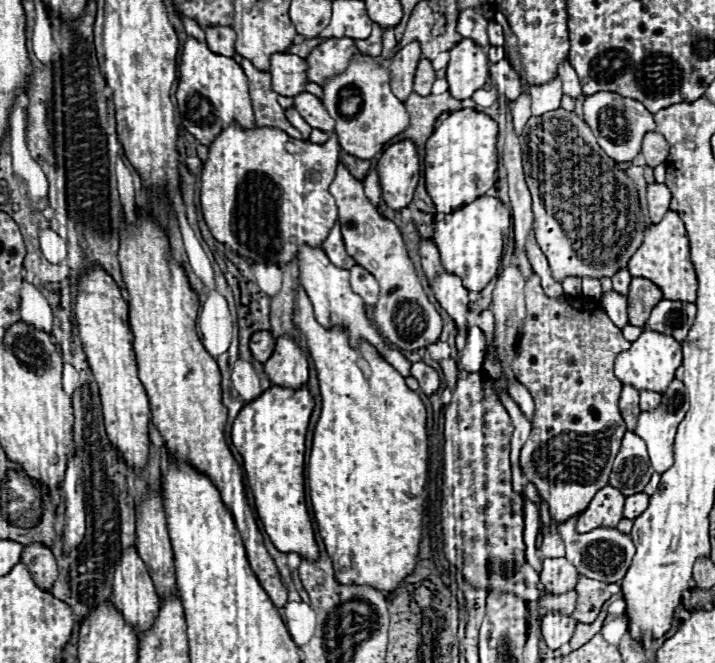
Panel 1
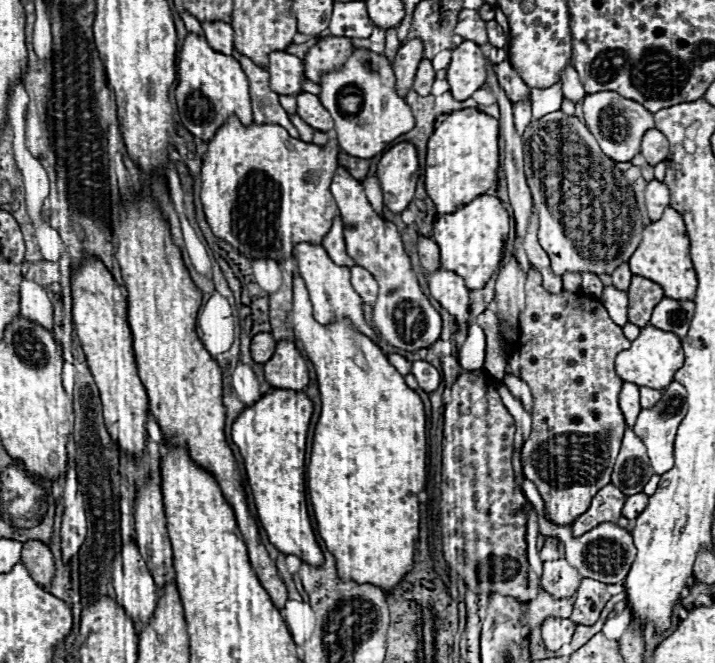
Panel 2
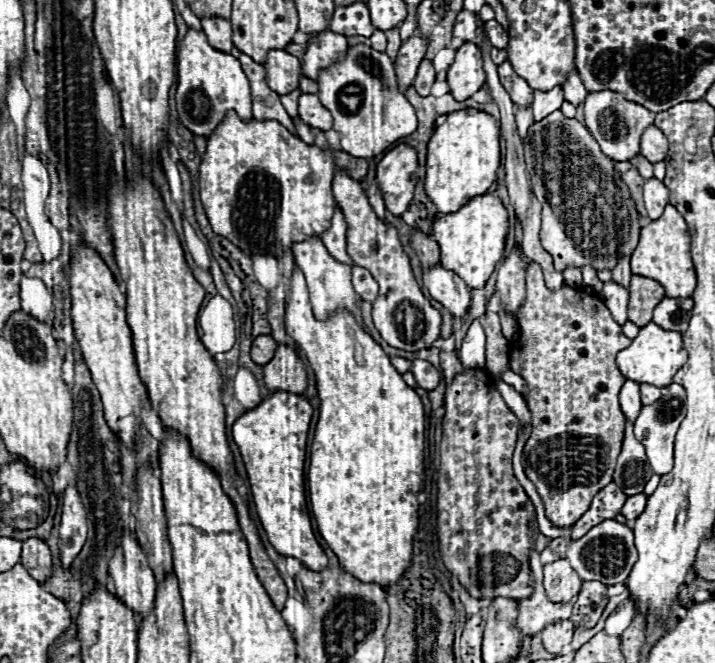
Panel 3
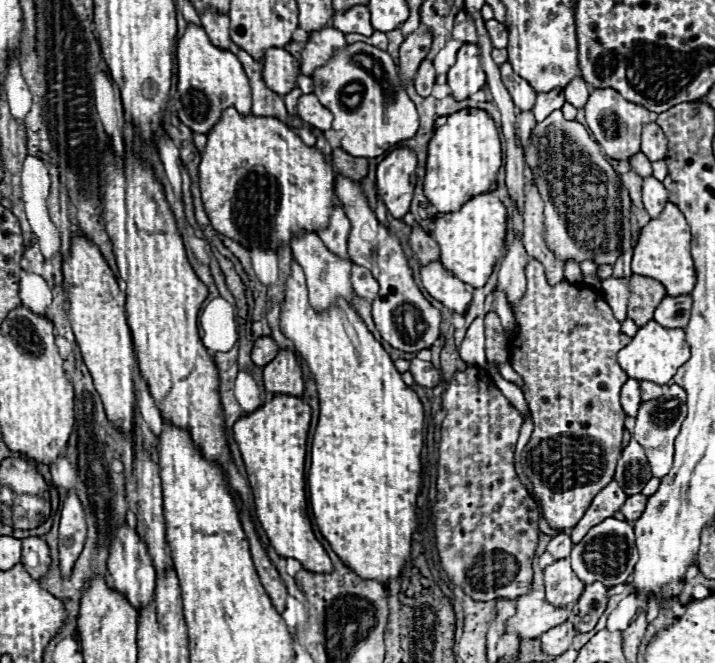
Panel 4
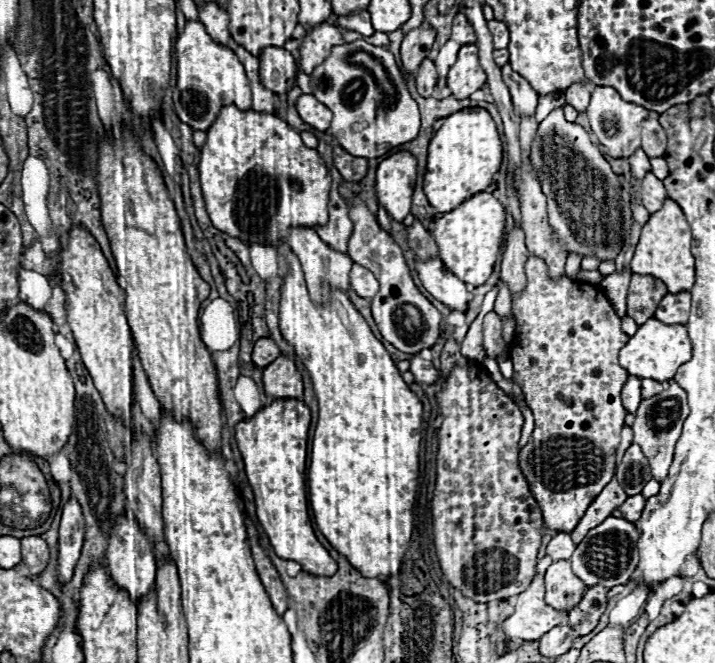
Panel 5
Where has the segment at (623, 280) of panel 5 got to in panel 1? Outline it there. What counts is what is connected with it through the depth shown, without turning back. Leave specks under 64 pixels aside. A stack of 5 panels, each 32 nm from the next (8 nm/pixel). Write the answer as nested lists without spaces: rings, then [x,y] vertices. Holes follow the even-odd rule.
[[[610,290],[608,294],[602,296],[602,306],[608,314],[608,318],[614,322],[614,326],[624,328],[628,324],[628,316],[626,316],[626,298],[616,294],[614,290]]]

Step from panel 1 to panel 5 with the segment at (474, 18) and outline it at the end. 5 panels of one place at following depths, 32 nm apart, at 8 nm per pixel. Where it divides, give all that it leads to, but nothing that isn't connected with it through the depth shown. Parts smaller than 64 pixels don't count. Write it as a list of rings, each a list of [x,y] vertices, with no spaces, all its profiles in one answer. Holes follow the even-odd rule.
[[[458,12],[454,18],[452,40],[460,42],[460,44],[474,44],[476,42],[476,32],[474,32],[472,24],[466,20],[466,16],[462,16],[462,12]]]

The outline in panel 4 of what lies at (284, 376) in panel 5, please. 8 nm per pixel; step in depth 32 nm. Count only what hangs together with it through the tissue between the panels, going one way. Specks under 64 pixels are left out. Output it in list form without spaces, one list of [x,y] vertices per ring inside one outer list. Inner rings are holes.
[[[278,350],[276,358],[264,366],[264,386],[272,394],[302,396],[304,374],[292,350]]]

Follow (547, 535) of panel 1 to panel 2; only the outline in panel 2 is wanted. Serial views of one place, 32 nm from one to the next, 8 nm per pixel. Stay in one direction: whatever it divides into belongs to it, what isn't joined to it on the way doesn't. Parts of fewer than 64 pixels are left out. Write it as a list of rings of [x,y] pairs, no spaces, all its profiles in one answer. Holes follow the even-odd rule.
[[[546,536],[546,542],[540,550],[540,558],[542,560],[556,560],[556,558],[562,558],[562,556],[564,556],[564,552],[558,546],[558,538],[556,536]]]

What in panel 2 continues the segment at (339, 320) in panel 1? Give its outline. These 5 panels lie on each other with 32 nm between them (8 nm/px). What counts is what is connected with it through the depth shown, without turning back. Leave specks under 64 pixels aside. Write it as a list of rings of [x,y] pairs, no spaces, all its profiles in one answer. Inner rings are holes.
[[[298,244],[296,246],[296,252],[294,252],[296,260],[298,260],[298,266],[300,266],[300,274],[302,274],[302,280],[308,288],[308,294],[310,294],[310,300],[312,300],[312,306],[314,306],[314,318],[320,322],[320,324],[332,324],[332,320],[340,320],[340,318],[348,318],[352,322],[352,328],[364,336],[368,336],[374,344],[380,344],[376,332],[366,324],[364,320],[364,312],[362,312],[362,298],[352,290],[350,286],[350,268],[346,266],[336,266],[326,250],[320,246],[320,244]],[[386,354],[388,356],[388,362],[402,374],[402,376],[406,376],[406,374],[410,374],[410,368],[412,368],[412,362],[408,362],[404,356],[400,356],[400,354]]]

